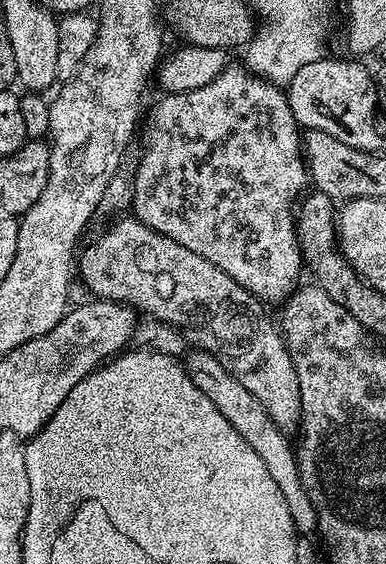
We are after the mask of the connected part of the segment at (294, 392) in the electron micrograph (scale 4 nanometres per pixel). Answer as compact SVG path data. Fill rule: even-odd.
M134 215L120 216L100 237L95 237L81 249L83 266L78 266L77 273L83 276L92 298L100 301L116 301L122 305L130 305L132 309L143 313L151 321L161 321L182 332L194 348L204 349L241 387L246 387L252 395L257 395L261 407L277 423L284 433L291 435L299 428L301 419L301 387L297 383L297 371L293 367L293 359L287 350L286 340L269 318L263 314L264 306L245 287L241 287L221 267L209 263L209 259L201 259L201 255L193 255L189 247L181 247L181 243L173 243L165 235L153 231L145 223L141 223Z

